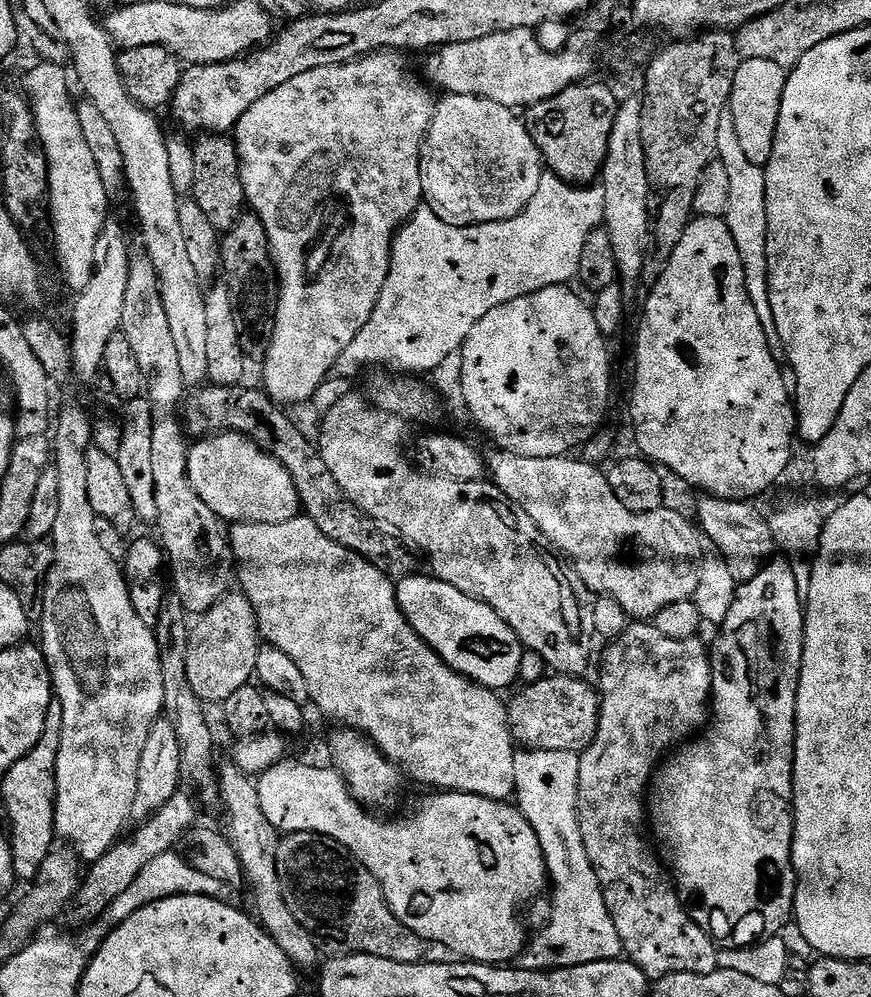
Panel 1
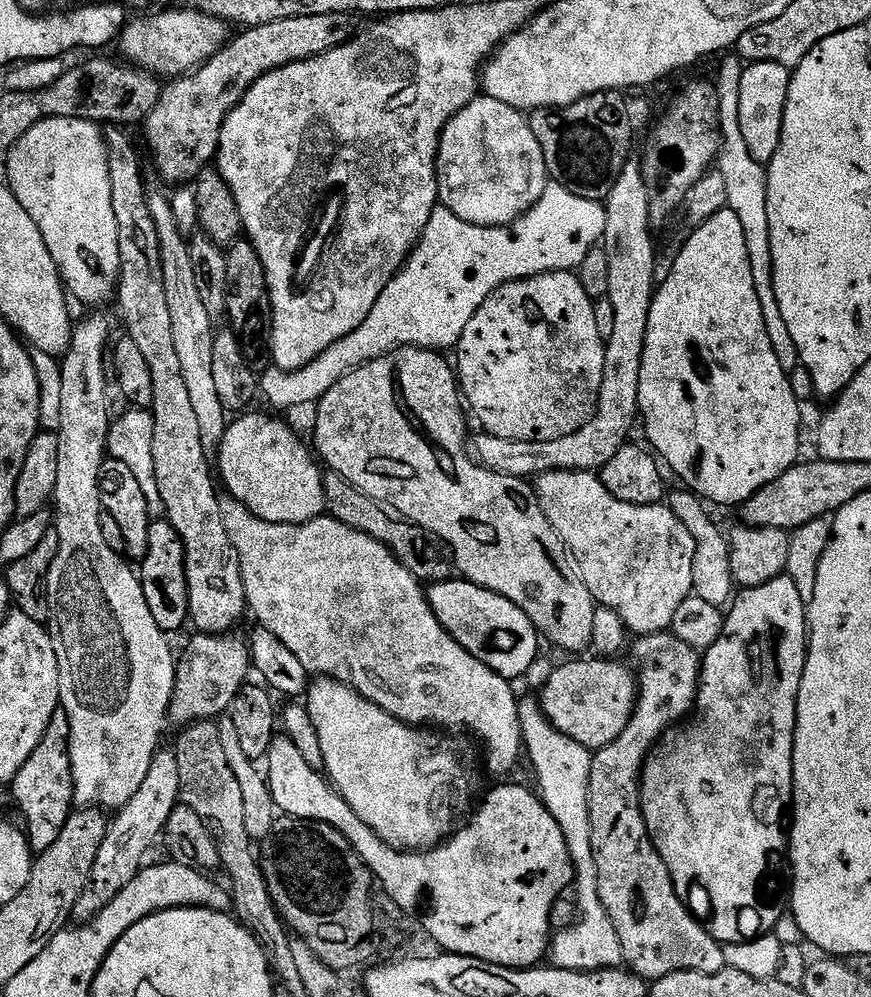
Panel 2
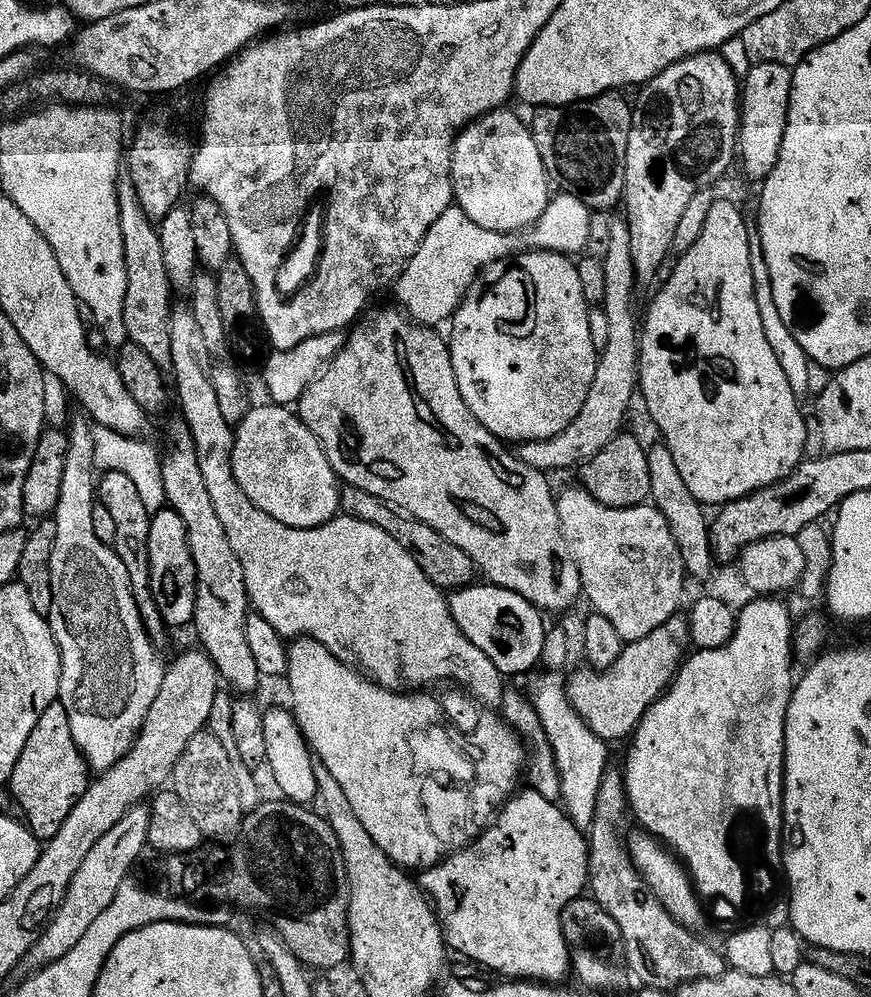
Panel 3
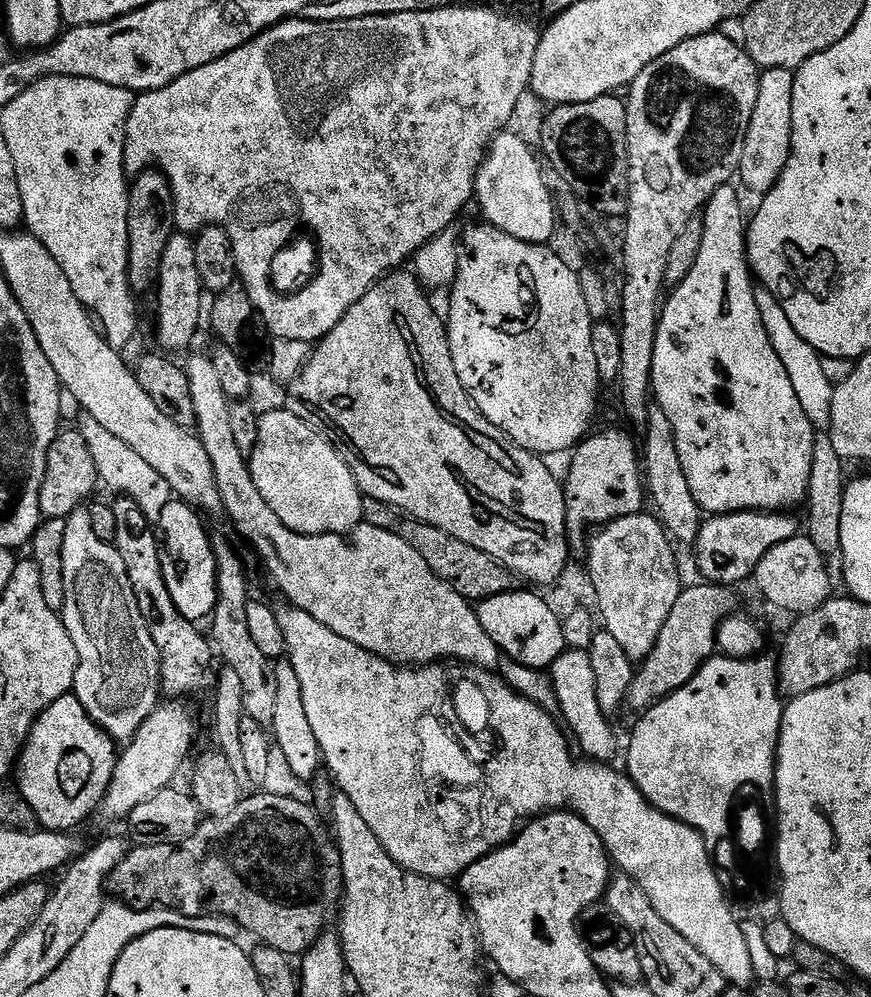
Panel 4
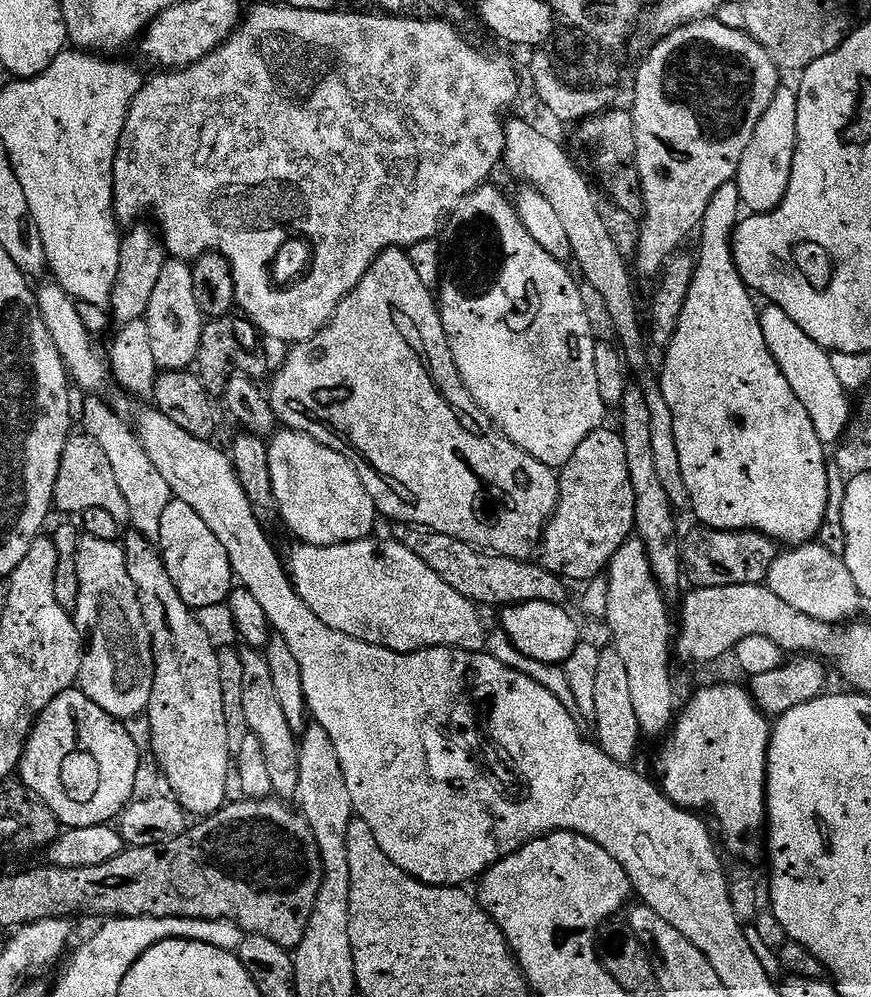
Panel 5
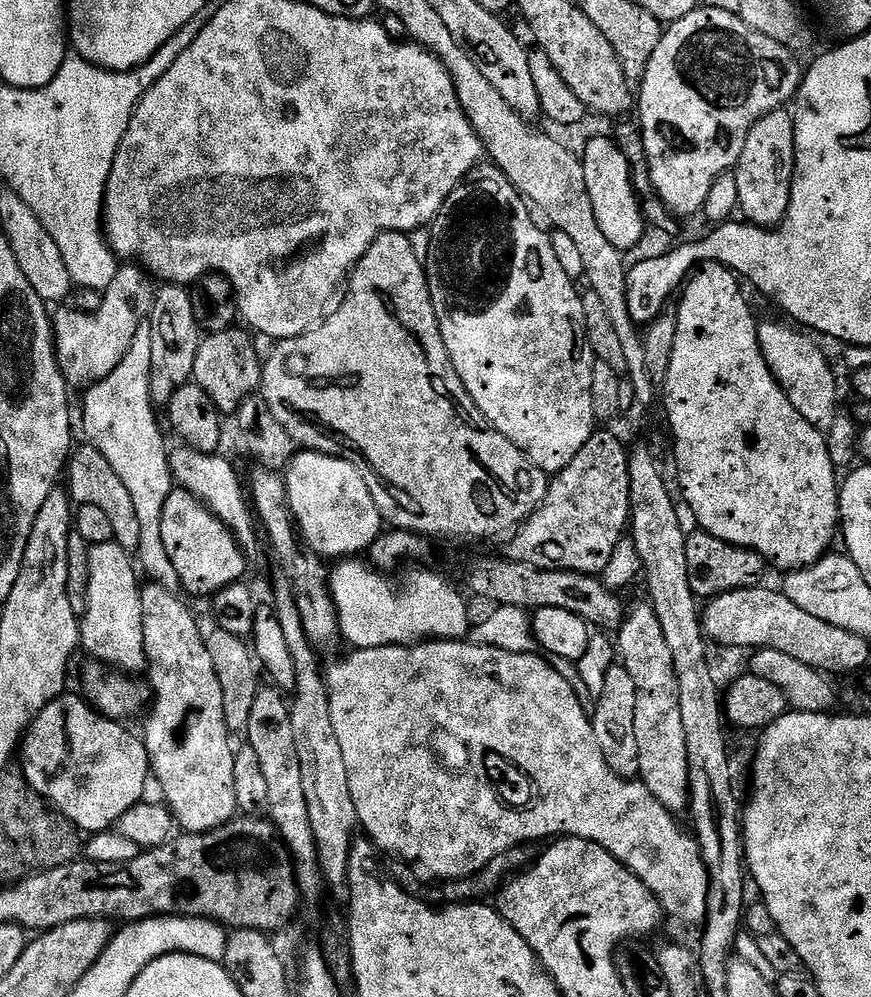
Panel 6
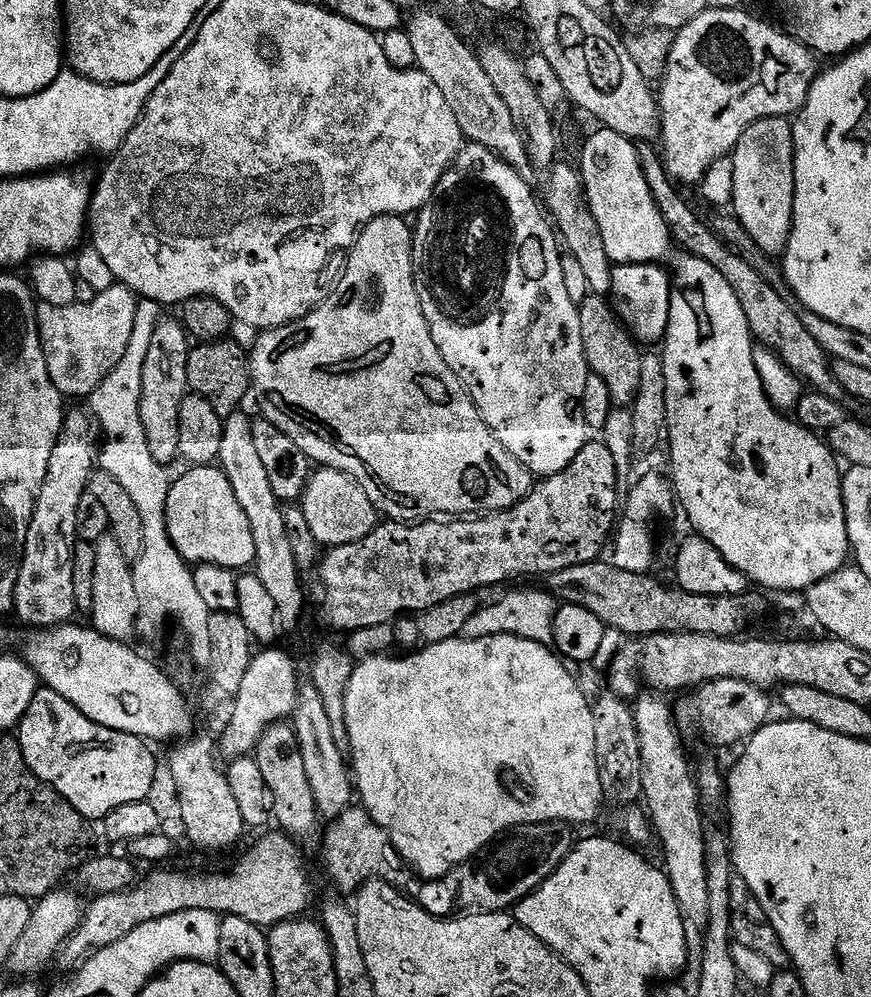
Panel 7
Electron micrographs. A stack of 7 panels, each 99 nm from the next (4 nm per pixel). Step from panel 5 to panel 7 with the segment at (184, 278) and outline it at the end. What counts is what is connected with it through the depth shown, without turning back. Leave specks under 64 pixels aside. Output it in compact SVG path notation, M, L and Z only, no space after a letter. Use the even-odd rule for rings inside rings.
M161 319L154 330L154 338L150 342L150 350L146 354L146 366L142 366L142 398L140 413L142 426L146 430L146 443L150 445L150 454L154 454L154 462L165 466L177 463L178 450L178 410L182 410L184 397L189 395L188 353L190 337L179 319Z

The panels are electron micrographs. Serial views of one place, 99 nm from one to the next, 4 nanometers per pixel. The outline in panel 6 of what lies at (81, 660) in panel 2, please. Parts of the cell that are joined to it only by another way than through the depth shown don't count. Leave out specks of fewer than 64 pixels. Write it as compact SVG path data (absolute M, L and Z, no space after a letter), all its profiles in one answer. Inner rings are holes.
M115 542L91 545L90 594L86 602L86 614L80 621L82 648L92 655L89 657L93 661L111 666L124 674L143 673L149 665L142 630L142 584L136 581L136 572L138 568L133 557L122 545Z

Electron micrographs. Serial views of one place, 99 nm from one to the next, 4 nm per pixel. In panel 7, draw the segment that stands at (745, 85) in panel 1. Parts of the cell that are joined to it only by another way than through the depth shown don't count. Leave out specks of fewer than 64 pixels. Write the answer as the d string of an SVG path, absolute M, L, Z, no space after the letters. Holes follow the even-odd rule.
M766 116L763 120L748 125L739 133L736 150L731 153L734 162L734 194L731 211L740 220L746 233L762 251L769 254L783 253L792 233L794 210L794 134L792 124L783 116Z

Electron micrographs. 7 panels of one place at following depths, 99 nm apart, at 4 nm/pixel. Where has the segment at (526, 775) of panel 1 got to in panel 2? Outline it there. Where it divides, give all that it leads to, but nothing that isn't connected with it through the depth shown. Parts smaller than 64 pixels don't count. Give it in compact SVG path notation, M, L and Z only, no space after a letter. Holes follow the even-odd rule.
M548 726L545 729L544 740L556 752L536 752L530 760L536 771L538 795L546 810L554 814L554 822L562 826L562 834L570 850L574 869L574 901L578 913L571 927L557 931L551 937L550 964L553 968L575 972L601 972L604 968L618 968L624 964L624 951L622 942L618 942L618 930L614 930L614 922L610 922L606 906L602 906L602 898L598 894L598 866L594 866L594 846L590 842L588 787L593 753L555 728Z

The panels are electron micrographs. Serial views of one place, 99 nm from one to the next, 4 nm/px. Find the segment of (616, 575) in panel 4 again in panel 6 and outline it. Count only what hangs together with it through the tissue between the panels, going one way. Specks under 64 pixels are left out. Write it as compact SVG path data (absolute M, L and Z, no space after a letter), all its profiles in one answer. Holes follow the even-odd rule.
M651 603L636 604L627 609L624 624L618 629L618 660L624 665L626 670L630 670L630 678L634 678L634 690L636 691L636 701L634 702L634 735L638 742L638 770L639 780L644 783L646 790L650 790L650 794L654 794L654 798L658 802L662 802L662 806L666 806L666 810L673 814L687 813L688 806L688 755L686 754L686 730L682 727L682 706L678 706L678 678L674 674L674 658L670 658L670 646L666 646L666 634L662 634L662 622L658 622L658 614L654 614Z

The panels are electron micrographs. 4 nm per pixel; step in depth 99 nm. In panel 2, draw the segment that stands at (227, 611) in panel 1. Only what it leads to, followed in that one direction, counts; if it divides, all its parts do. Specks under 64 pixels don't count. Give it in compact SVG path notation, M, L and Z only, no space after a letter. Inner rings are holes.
M196 634L185 646L184 657L181 655L176 665L176 685L172 705L168 707L173 725L187 726L197 720L212 720L231 709L234 698L250 676L249 645L232 635L236 634Z

